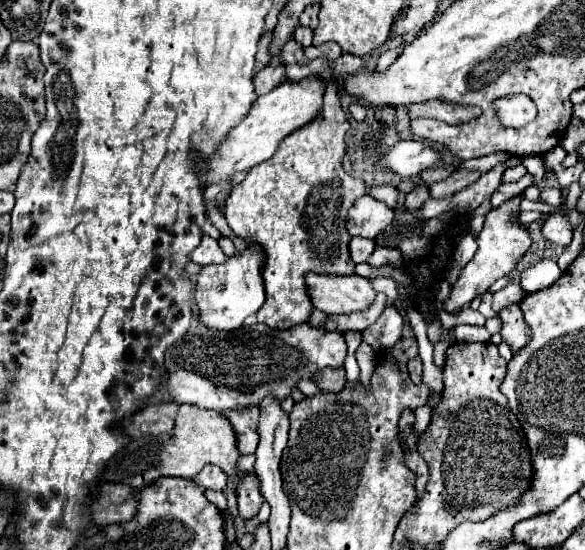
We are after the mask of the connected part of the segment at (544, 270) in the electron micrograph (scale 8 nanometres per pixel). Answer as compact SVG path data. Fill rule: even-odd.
M545 258L521 272L521 288L525 290L525 294L531 294L555 284L559 276L561 276L561 268L557 266L557 262Z

